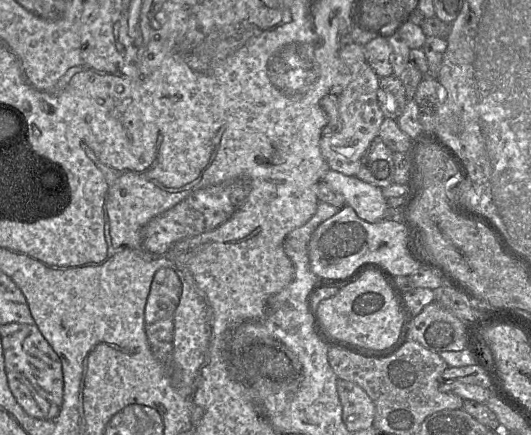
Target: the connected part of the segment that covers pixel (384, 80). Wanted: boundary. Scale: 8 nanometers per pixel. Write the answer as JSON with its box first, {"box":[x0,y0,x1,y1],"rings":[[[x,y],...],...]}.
{"box":[377,75,407,120],"rings":[[[395,75],[381,77],[377,90],[380,109],[385,117],[397,120],[407,104],[405,88]]]}

